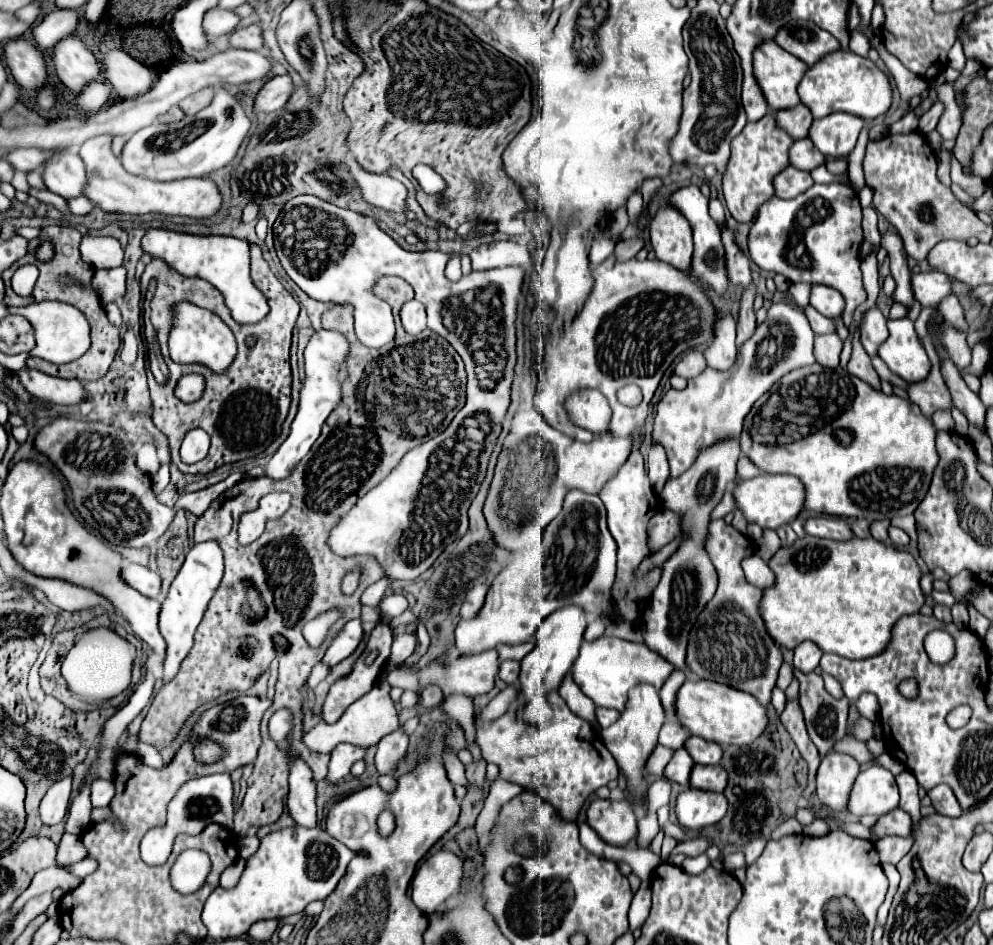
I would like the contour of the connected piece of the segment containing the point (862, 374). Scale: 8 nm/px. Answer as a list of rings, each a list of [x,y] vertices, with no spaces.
[[[856,329],[854,339],[852,339],[854,349],[852,349],[852,357],[850,357],[850,361],[848,361],[848,371],[850,371],[852,375],[856,375],[858,379],[866,381],[872,389],[880,391],[880,377],[878,377],[878,373],[874,371],[874,367],[872,367],[872,363],[870,363],[870,357],[864,353],[864,349],[862,349],[858,337],[860,337],[860,333],[858,333],[858,329]]]

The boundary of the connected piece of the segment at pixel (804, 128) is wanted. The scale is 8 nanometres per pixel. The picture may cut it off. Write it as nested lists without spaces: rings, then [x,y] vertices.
[[[798,103],[790,109],[780,109],[774,113],[776,125],[784,129],[792,139],[802,139],[808,135],[808,125],[812,123],[812,113],[808,113],[808,107]]]

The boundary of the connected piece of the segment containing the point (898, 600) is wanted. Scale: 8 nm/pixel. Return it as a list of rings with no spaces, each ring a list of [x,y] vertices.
[[[802,537],[792,545],[782,545],[768,561],[774,571],[774,585],[762,589],[760,617],[766,623],[768,635],[776,645],[794,649],[802,641],[814,641],[822,651],[836,653],[846,659],[868,659],[882,653],[892,637],[892,625],[910,613],[918,613],[924,605],[920,589],[920,569],[914,557],[892,545],[880,543],[872,537],[852,541],[828,541],[820,537]]]

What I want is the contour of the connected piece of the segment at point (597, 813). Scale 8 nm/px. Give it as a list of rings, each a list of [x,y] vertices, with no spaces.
[[[596,799],[588,807],[588,825],[610,845],[624,847],[638,833],[638,819],[630,801]]]

